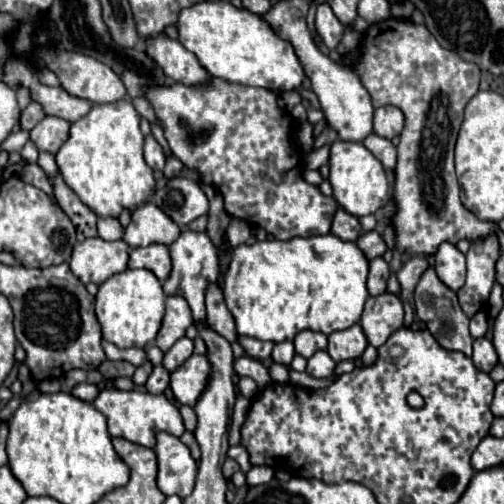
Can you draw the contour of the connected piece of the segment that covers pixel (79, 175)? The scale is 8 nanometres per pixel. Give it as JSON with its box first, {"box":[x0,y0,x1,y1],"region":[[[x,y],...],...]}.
{"box":[56,99,154,217],"region":[[[126,99],[92,105],[92,109],[70,125],[66,143],[56,153],[56,163],[64,183],[98,217],[118,217],[122,209],[142,205],[154,193],[154,171],[142,157],[140,115]]]}

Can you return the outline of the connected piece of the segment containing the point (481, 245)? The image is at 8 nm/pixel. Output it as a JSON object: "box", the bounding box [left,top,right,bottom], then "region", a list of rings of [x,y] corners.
{"box":[458,237,500,317],"region":[[[496,237],[470,243],[470,249],[466,253],[468,277],[466,277],[466,285],[458,291],[460,305],[468,317],[472,317],[476,311],[488,307],[488,295],[496,281],[494,263],[496,263],[498,255],[500,255],[500,251],[498,251]]]}

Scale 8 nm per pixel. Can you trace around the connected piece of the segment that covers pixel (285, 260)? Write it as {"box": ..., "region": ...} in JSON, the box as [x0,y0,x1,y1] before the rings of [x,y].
{"box":[222,233,368,343],"region":[[[328,233],[234,247],[222,289],[240,335],[280,343],[304,329],[330,335],[358,323],[368,297],[366,277],[368,259],[358,245]]]}

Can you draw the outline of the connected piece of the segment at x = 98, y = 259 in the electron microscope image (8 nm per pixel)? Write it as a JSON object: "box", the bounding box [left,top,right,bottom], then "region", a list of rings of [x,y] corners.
{"box":[70,237,128,283],"region":[[[102,237],[86,239],[74,245],[70,257],[72,273],[86,283],[104,283],[108,277],[122,273],[128,263],[128,245],[118,241],[104,241]]]}

